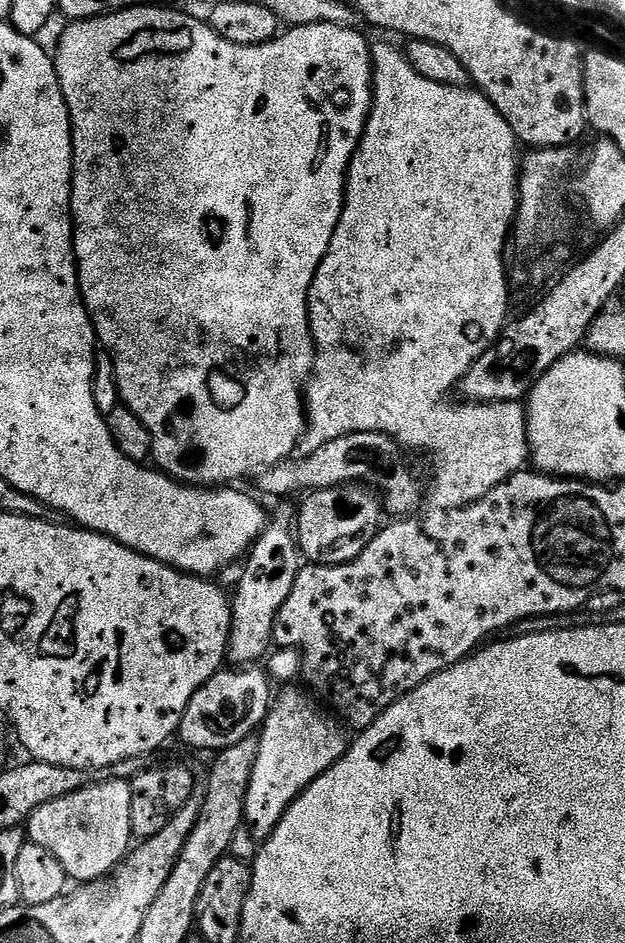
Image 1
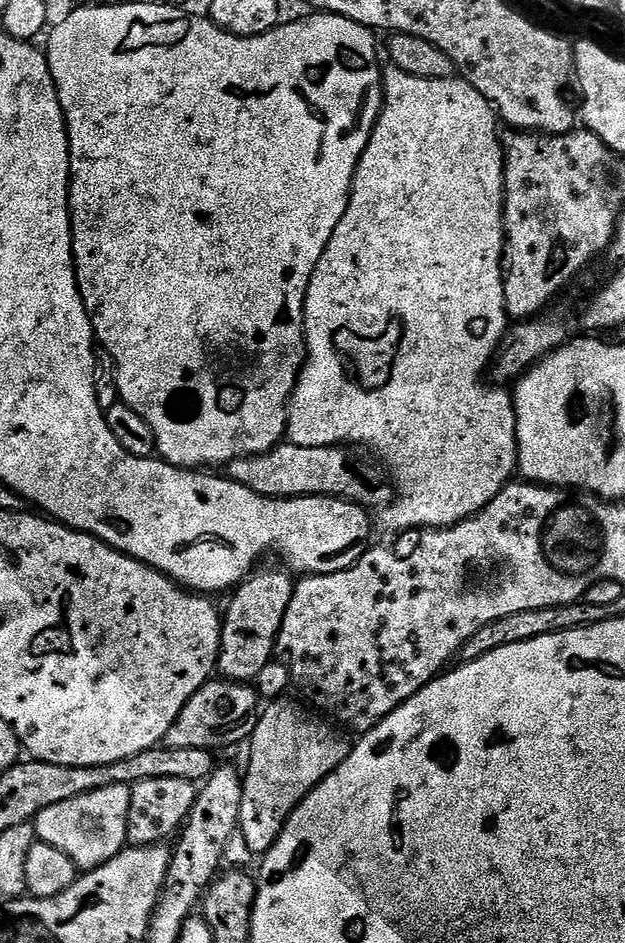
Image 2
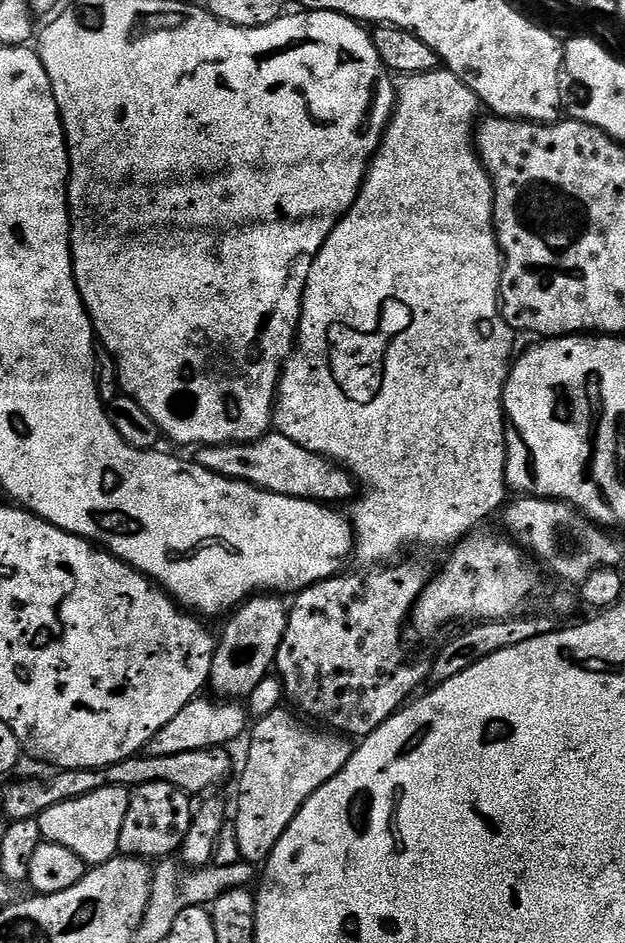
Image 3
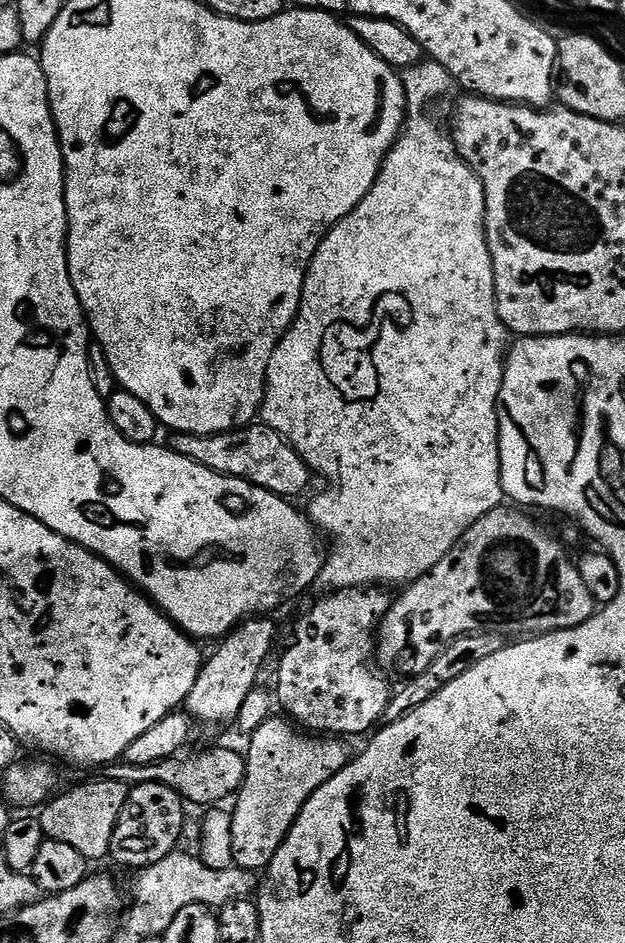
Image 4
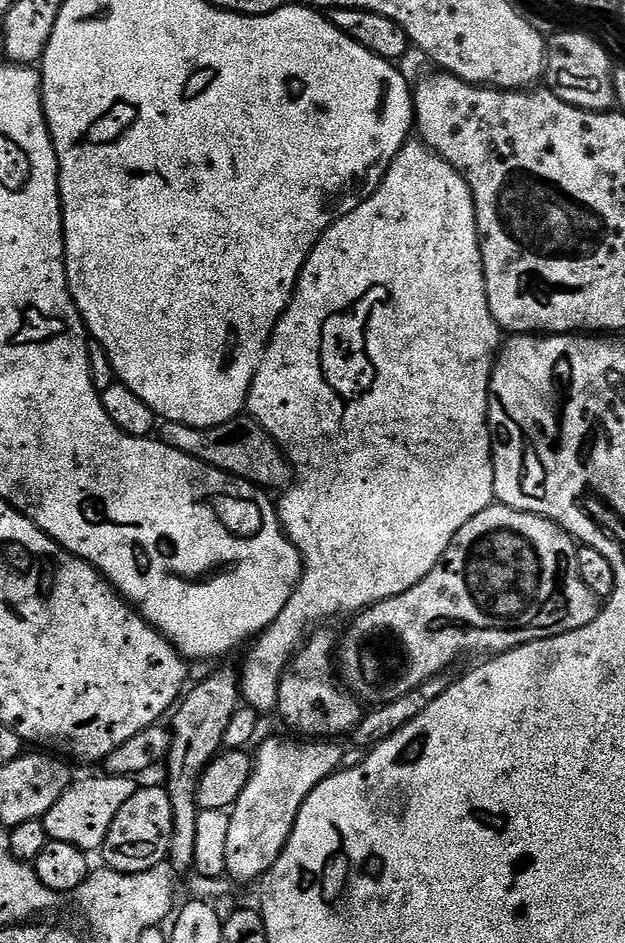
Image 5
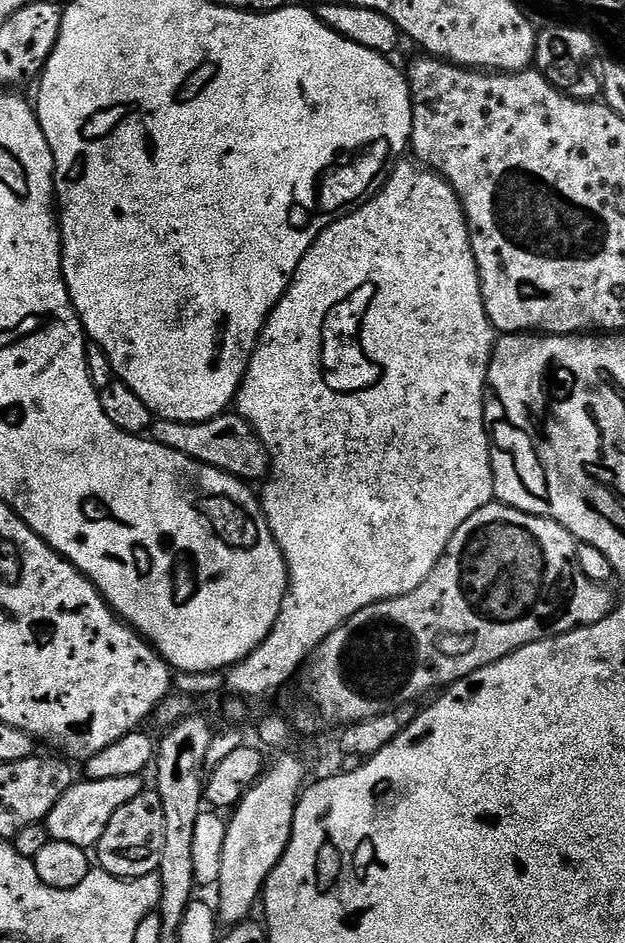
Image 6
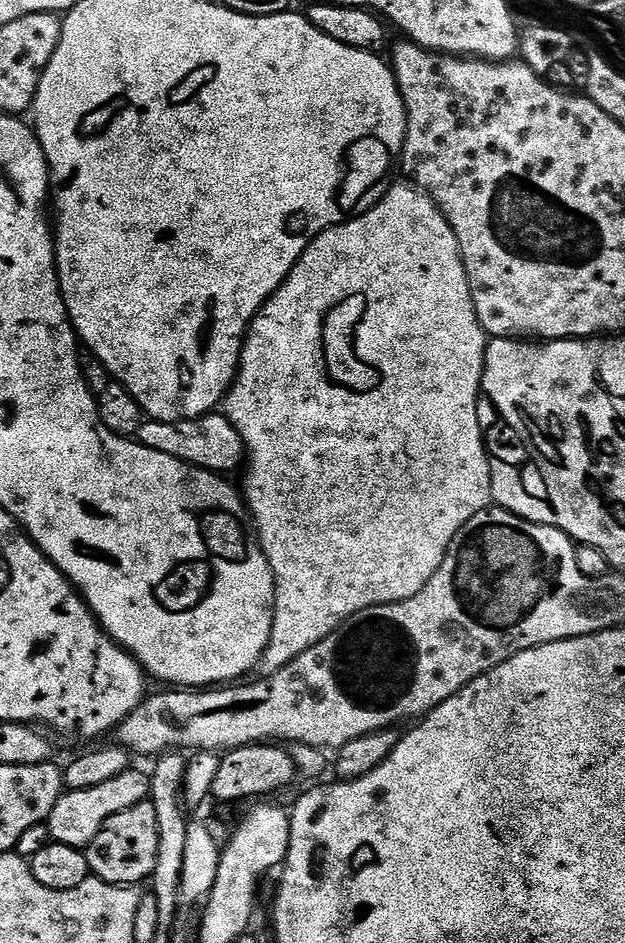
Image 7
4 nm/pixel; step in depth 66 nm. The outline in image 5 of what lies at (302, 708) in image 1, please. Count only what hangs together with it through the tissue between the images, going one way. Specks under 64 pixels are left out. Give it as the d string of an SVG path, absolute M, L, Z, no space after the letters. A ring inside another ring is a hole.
M300 738L288 739L292 740L268 740L257 752L254 752L252 774L246 782L246 790L242 790L238 802L231 809L229 833L226 837L225 873L233 881L236 879L256 882L265 876L270 866L274 866L274 862L282 854L292 829L296 826L300 808L306 802L308 795L345 763L344 752L336 745L339 743L305 742Z

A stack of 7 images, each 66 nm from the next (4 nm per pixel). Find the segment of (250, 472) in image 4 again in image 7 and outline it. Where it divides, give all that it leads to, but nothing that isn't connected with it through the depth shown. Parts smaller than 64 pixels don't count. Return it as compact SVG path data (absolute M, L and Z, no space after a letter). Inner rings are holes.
M223 414L199 416L196 420L177 420L176 423L162 422L151 418L145 419L140 427L138 439L141 444L152 450L162 450L187 464L196 464L200 468L209 468L212 472L232 474L236 467L246 460L246 449L240 431Z

